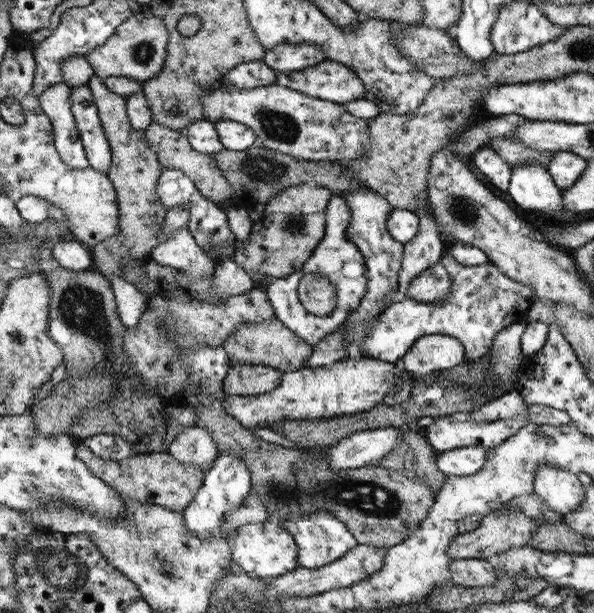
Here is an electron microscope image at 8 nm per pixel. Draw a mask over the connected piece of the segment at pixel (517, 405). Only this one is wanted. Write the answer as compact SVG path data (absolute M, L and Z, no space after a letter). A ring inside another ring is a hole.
M519 391L507 392L497 399L487 401L480 408L462 414L463 417L475 419L475 422L493 422L527 416L528 405Z

